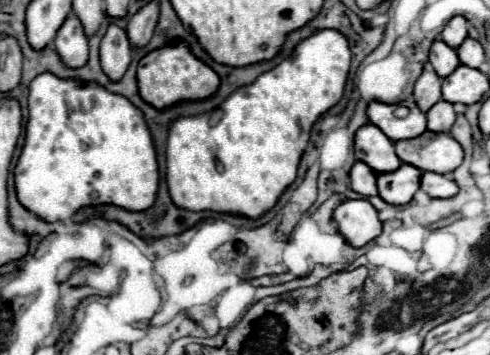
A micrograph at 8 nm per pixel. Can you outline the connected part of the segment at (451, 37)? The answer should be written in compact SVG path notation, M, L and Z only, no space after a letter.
M455 16L447 22L447 26L441 32L441 38L451 48L457 48L467 38L467 20L463 16Z

